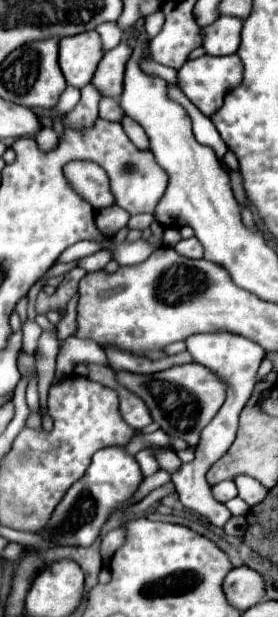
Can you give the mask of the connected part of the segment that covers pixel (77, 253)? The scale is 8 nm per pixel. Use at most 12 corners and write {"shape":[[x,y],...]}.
{"shape":[[78,242],[58,256],[56,264],[76,262],[98,252],[96,242]]}

